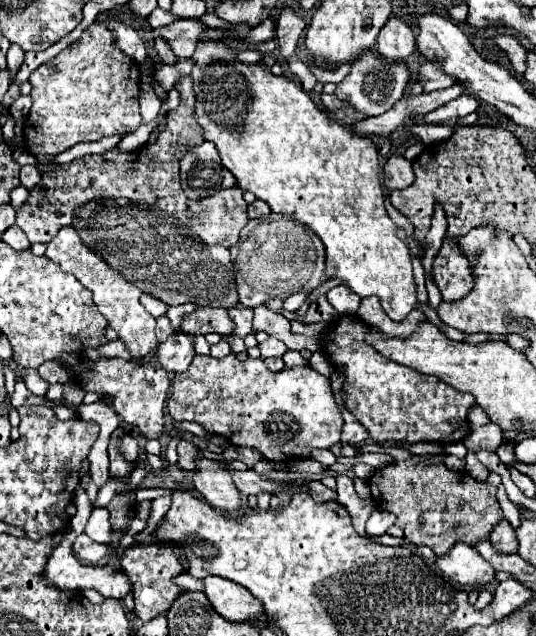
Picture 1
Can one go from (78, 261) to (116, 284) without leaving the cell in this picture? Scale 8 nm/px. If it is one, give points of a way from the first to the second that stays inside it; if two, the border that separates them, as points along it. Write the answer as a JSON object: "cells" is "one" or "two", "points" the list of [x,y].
{"cells":"one","points":[[98,287]]}

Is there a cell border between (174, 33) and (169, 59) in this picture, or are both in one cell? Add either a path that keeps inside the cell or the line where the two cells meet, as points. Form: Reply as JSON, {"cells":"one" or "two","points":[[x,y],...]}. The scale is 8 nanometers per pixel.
{"cells":"two","points":[[153,40],[159,38],[164,39],[164,41],[168,43],[168,45],[170,46],[170,49],[172,49],[173,54],[176,55],[178,59]]}

